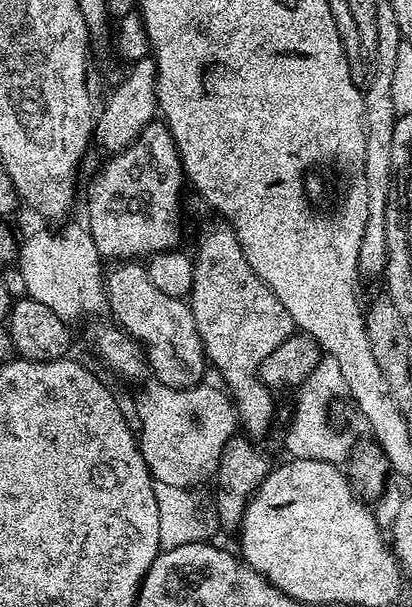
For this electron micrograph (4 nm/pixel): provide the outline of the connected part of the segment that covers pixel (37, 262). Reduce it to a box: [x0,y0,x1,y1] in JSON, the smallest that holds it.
[17,224,107,319]

